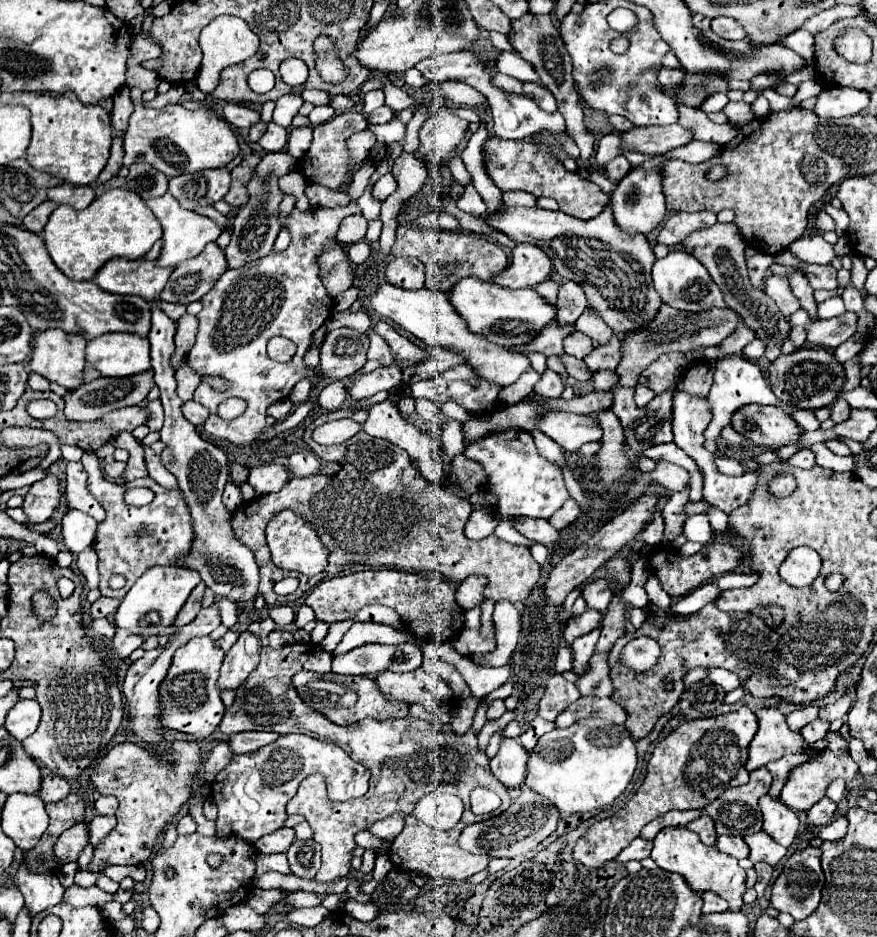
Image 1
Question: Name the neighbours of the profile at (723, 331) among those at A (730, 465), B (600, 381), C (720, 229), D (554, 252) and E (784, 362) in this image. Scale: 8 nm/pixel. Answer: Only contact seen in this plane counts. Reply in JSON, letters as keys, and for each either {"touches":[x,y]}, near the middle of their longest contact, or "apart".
{"A":"apart","B":{"touches":[618,376]},"C":{"touches":[734,311]},"D":{"touches":[646,325]},"E":"apart"}

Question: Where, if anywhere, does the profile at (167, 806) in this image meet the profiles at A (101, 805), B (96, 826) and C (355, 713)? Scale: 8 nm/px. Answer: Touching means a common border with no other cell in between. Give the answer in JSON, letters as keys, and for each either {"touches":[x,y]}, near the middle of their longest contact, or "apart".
{"A":{"touches":[116,800]},"B":{"touches":[108,833]},"C":"apart"}

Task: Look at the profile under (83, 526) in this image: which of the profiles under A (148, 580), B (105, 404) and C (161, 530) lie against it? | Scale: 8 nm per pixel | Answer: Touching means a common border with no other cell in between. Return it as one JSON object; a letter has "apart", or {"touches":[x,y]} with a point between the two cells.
{"A":"apart","B":"apart","C":{"touches":[95,533]}}

